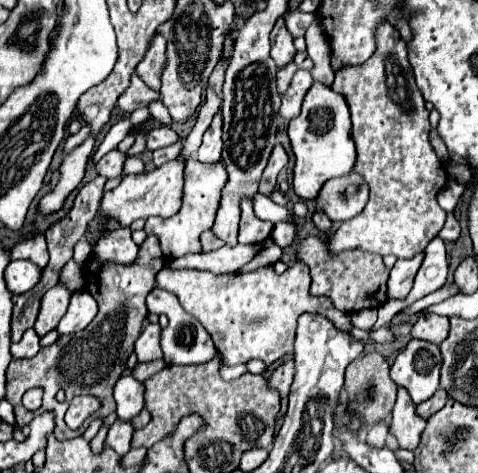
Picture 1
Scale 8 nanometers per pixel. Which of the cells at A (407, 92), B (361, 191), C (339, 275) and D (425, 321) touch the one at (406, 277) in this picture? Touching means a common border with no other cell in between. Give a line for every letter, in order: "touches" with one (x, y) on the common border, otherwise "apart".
A: touches (410, 257)
B: apart
C: touches (386, 284)
D: apart

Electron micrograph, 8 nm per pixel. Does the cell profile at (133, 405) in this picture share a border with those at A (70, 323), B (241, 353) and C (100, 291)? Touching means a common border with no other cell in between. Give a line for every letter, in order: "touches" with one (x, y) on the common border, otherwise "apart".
A: apart
B: apart
C: touches (112, 394)

